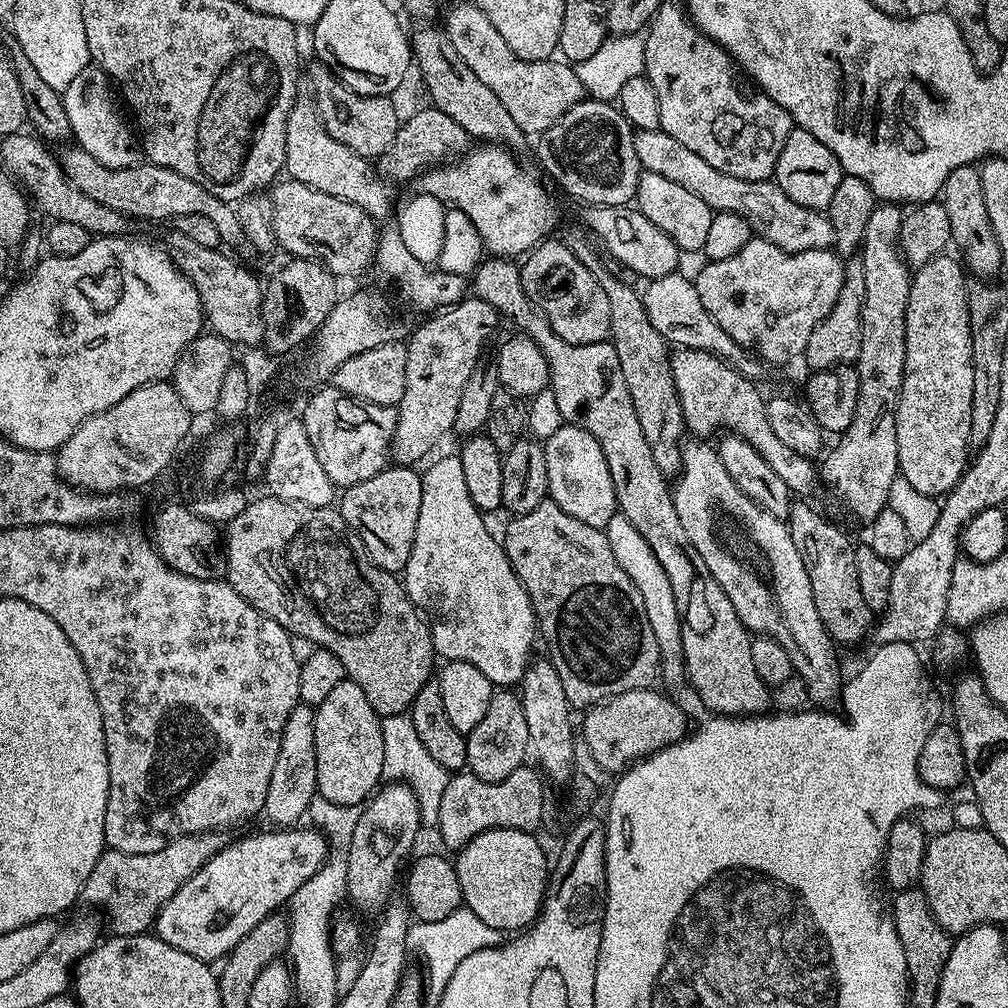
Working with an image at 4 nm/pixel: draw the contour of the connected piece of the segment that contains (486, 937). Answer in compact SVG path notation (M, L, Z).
M463 906L454 910L454 914L450 914L450 918L442 918L442 922L413 923L412 927L408 929L408 947L413 953L416 951L424 959L424 968L428 971L428 980L426 976L427 999L432 1002L439 1000L444 993L444 987L450 974L454 974L454 970L458 966L458 962L462 962L462 958L474 954L474 950L499 945L501 940L501 932L486 926L486 922L482 922L482 918L478 918L470 909Z

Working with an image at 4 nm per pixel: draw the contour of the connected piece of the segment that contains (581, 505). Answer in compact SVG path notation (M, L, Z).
M568 422L551 433L542 445L548 475L547 495L562 506L566 514L578 518L578 522L586 522L601 530L607 529L613 523L612 515L618 512L618 485L612 480L606 454L597 436L583 426Z

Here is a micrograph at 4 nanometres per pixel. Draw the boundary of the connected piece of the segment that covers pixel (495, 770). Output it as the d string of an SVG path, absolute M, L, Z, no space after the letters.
M512 690L493 691L486 714L474 730L466 733L467 771L482 778L482 782L502 782L525 763L527 752L530 752L530 737L519 695Z

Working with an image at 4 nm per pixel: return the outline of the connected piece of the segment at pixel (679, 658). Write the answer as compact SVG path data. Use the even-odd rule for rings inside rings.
M613 527L610 532L614 559L618 561L618 566L622 566L622 570L626 570L630 582L634 582L634 586L638 586L638 594L642 594L642 606L646 606L646 622L650 622L650 630L654 630L654 642L658 642L658 650L660 651L659 675L662 680L664 676L664 680L668 684L681 683L683 685L686 680L686 669L684 666L684 650L682 648L682 626L680 625L682 609L680 609L678 602L674 598L674 590L670 586L670 578L666 574L662 562L658 562L656 549L648 544L646 537L637 528L623 527Z

